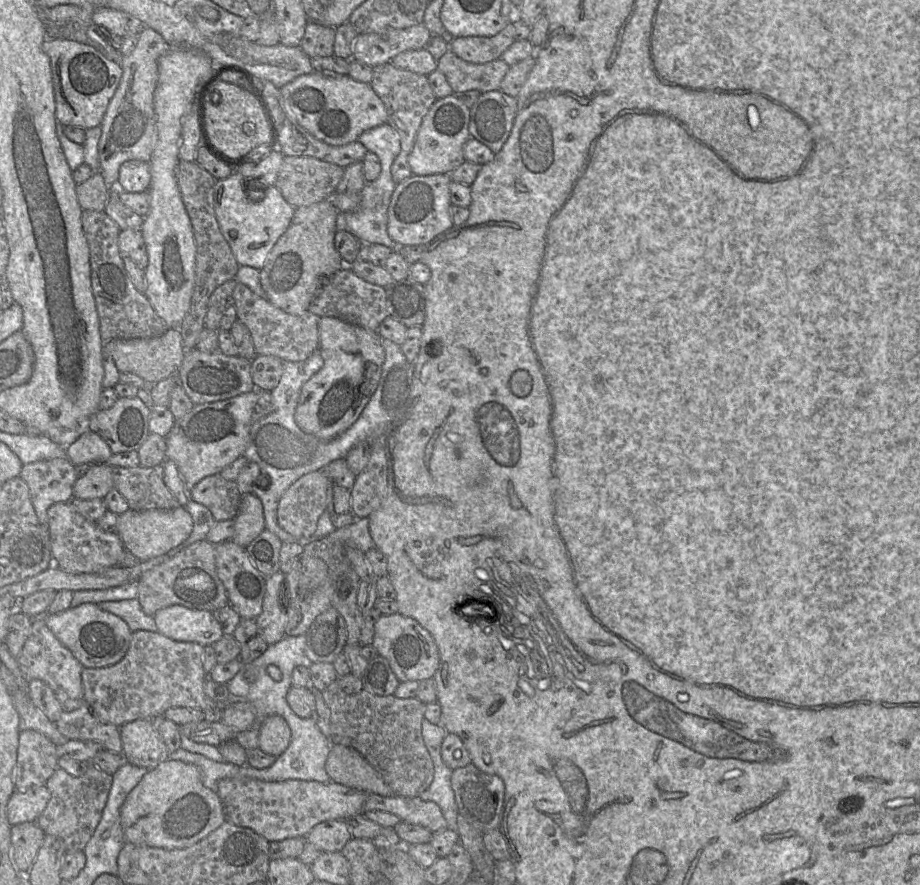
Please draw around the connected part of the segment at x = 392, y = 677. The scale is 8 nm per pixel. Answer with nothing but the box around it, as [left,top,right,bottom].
[363,656,400,696]

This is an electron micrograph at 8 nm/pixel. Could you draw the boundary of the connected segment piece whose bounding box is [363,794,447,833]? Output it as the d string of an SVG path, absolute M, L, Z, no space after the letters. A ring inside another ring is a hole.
M368 794L363 811L384 811L398 816L401 821L422 826L431 833L447 828L440 807L434 802L425 802L419 797L384 797Z

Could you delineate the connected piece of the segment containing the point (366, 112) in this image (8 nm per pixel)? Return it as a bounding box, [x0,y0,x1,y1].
[280,72,387,145]

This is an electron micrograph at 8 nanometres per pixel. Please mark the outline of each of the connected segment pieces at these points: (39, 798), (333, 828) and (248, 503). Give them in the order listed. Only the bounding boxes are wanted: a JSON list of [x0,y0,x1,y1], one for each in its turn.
[[6,785,50,824],[306,820,352,853],[231,493,266,548]]

